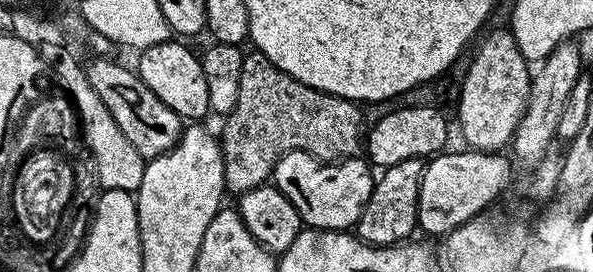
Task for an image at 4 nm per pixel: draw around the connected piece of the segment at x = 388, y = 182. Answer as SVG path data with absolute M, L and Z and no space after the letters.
M414 157L388 165L382 170L383 175L376 178L369 202L365 205L365 211L359 216L355 226L356 236L360 240L371 245L396 245L408 240L410 238L408 236L413 231L416 232L418 226L416 201L424 164L422 158Z

